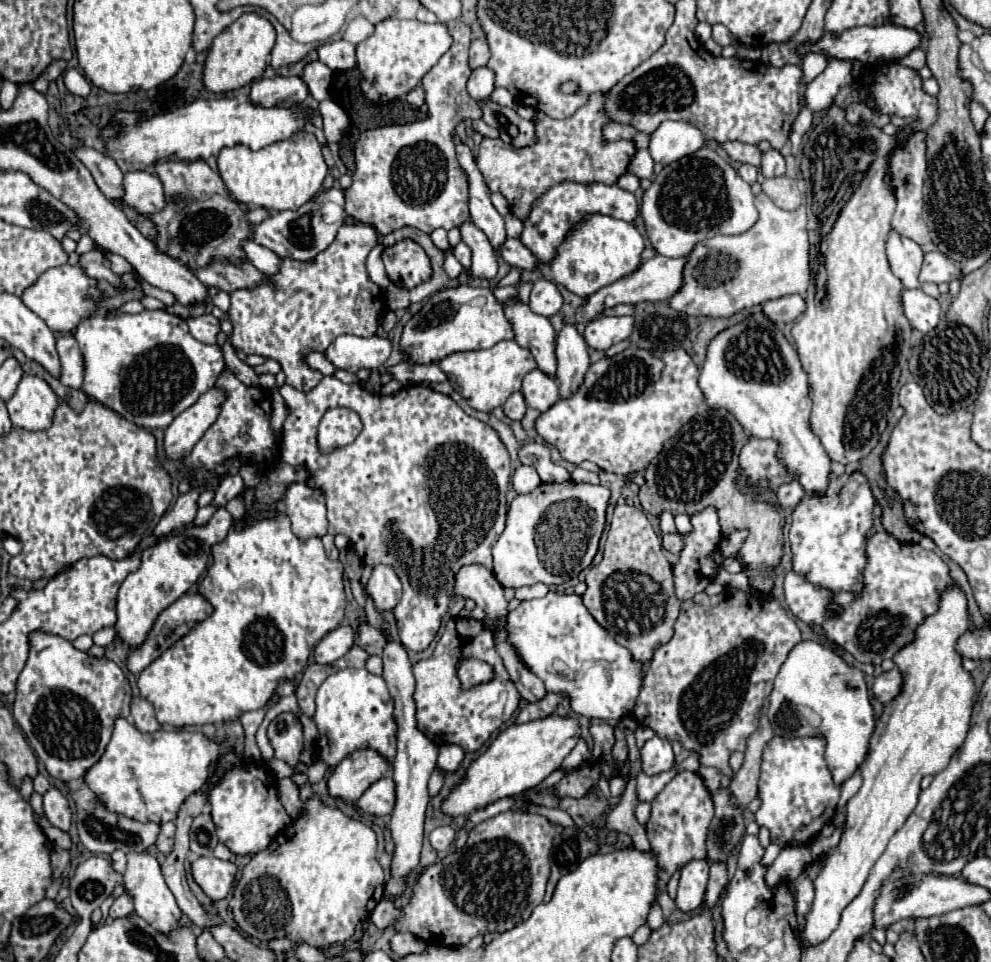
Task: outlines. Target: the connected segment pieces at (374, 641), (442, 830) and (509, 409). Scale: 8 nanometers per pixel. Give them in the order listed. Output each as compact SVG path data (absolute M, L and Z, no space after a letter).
M358 620L358 630L356 630L356 644L364 648L368 654L382 654L382 648L386 644L386 638L382 636L380 630L370 626L364 620Z
M440 826L440 828L432 830L430 832L430 844L432 844L432 848L438 850L438 852L448 850L452 846L452 842L454 842L454 834L456 832L450 826Z
M512 392L502 408L504 408L504 414L506 414L510 420L522 420L522 416L524 416L524 412L526 412L524 396L522 396L520 392Z

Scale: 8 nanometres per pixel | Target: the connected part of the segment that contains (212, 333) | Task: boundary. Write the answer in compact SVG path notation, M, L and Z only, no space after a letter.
M206 314L200 318L188 318L186 322L190 326L190 334L196 340L202 340L204 344L216 344L216 336L220 332L220 320L218 318Z

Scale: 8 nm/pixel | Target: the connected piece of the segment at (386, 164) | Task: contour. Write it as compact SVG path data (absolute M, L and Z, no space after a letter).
M452 20L446 28L454 44L422 80L428 118L414 124L366 130L354 146L356 172L352 174L352 186L346 190L346 214L376 228L378 236L404 226L430 234L436 228L456 228L470 218L468 182L456 160L452 132L458 122L480 118L482 108L466 92L470 26L462 24L462 20Z

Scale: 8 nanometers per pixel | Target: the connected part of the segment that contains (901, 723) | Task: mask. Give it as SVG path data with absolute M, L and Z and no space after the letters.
M954 586L948 588L940 598L940 610L924 620L924 624L916 630L916 640L908 646L904 646L896 656L894 662L900 668L904 676L904 686L898 698L894 698L890 704L886 704L884 714L880 716L876 724L876 732L870 740L870 754L866 762L862 764L862 786L860 790L848 800L848 816L844 834L838 842L838 846L822 860L822 868L818 876L812 880L814 886L814 900L810 906L810 912L806 916L804 930L798 932L798 946L814 946L826 940L834 928L838 926L842 910L858 896L862 890L872 866L886 850L890 838L896 834L896 830L904 824L904 820L910 816L910 812L916 806L916 798L920 794L920 780L926 774L938 774L946 768L950 762L950 756L962 746L966 732L970 728L970 714L972 714L972 698L974 698L974 680L972 676L962 668L960 656L954 650L956 640L968 630L970 614L966 606L964 592Z

